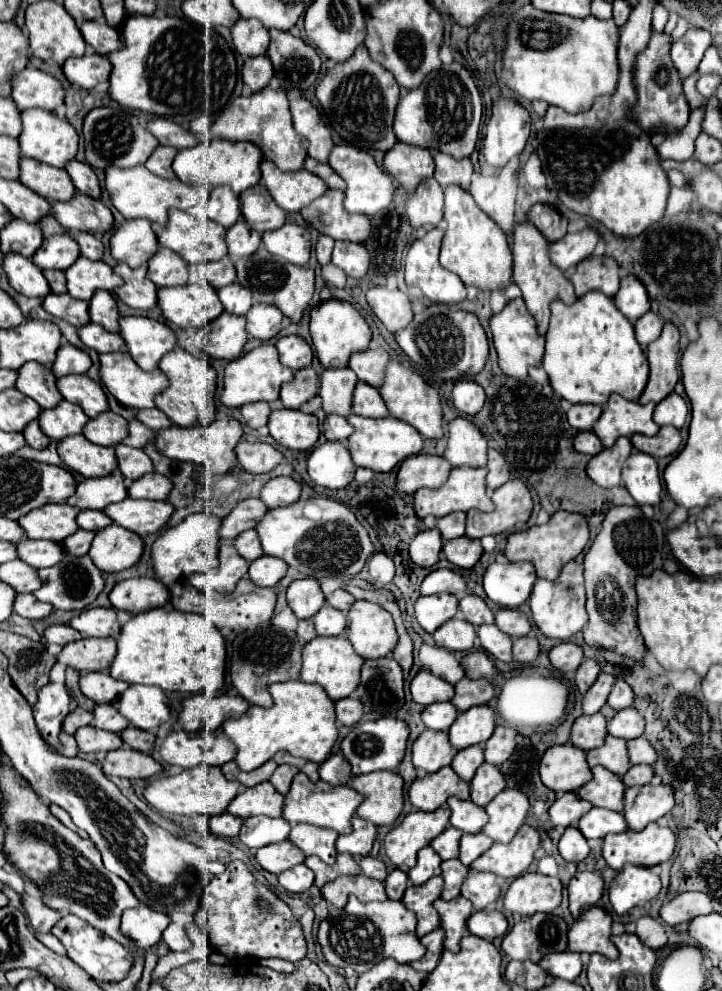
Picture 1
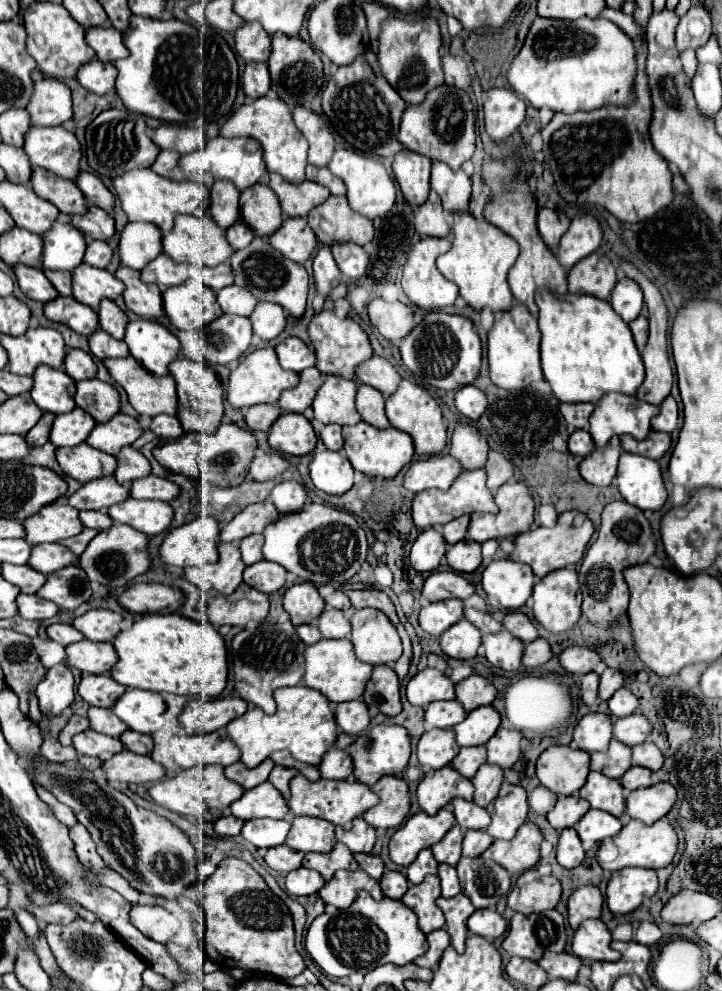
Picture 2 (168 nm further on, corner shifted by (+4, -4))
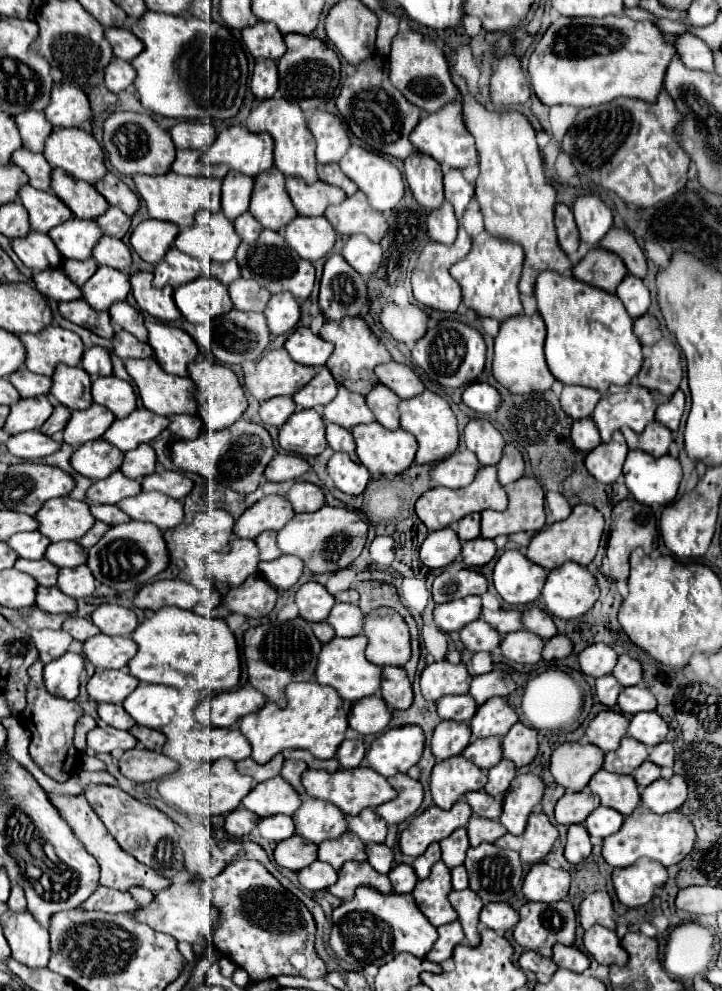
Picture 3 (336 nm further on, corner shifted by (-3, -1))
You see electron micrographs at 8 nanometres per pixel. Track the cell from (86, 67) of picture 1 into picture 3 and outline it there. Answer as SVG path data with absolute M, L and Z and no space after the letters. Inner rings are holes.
M114 59L108 69L106 69L106 87L112 91L112 93L120 93L124 91L128 85L132 85L134 81L134 67L128 63L128 61L122 61L122 59Z

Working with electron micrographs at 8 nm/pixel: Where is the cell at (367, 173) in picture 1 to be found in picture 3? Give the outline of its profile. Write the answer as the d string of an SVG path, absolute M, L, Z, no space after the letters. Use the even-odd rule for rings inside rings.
M352 145L342 157L340 169L366 193L368 203L376 211L394 209L404 197L402 173L382 155Z

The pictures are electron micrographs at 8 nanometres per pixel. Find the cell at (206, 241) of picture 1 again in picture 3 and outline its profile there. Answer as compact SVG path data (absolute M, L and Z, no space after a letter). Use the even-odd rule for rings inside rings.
M200 211L194 217L194 225L178 233L174 245L192 257L210 257L211 261L224 263L234 257L240 237L222 211Z

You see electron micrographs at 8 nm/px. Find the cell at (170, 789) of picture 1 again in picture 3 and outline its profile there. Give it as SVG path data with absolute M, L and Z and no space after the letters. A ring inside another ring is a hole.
M220 759L208 767L198 767L190 773L168 775L158 783L158 793L164 799L164 803L186 815L226 815L240 805L240 801L250 793L252 785L252 777L240 775L236 771L234 761Z

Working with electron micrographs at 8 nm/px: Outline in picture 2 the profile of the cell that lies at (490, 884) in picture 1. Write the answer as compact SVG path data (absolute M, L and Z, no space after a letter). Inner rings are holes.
M465 860L457 864L461 892L471 900L475 908L495 908L497 900L511 888L511 876L491 860Z

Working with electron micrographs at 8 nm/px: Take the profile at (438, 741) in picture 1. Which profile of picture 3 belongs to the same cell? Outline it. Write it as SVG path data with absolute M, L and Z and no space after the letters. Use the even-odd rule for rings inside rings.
M440 721L432 735L432 753L436 761L444 761L448 757L460 755L470 743L470 727L458 721Z

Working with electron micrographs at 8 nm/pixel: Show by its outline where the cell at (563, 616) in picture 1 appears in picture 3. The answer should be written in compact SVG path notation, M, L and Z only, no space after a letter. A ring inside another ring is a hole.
M564 563L548 573L542 589L546 609L560 619L574 619L584 615L598 599L600 589L596 577L582 565Z

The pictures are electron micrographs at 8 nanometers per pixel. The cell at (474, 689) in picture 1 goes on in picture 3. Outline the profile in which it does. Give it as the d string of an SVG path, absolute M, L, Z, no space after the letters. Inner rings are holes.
M494 669L484 675L476 675L472 677L472 683L470 683L470 695L476 699L478 705L486 703L490 697L496 697L496 695L506 697L514 689L516 689L516 683L512 681L510 673L500 669Z

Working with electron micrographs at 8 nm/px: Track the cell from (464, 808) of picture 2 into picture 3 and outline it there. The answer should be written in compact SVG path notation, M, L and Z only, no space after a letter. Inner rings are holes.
M472 791L468 795L464 795L464 799L468 801L468 805L472 807L472 811L480 817L486 819L498 819L502 813L502 801L488 795L486 791Z

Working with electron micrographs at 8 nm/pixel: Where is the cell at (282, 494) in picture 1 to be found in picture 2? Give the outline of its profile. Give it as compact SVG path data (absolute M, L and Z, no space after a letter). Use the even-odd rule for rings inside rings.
M281 482L271 490L271 502L281 514L291 514L305 506L307 492L299 482Z

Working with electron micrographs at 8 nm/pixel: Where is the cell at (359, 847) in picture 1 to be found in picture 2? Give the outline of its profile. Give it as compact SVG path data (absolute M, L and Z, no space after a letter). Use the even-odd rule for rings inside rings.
M355 818L353 828L349 832L345 832L343 828L335 828L335 836L337 842L345 844L353 854L355 852L369 854L375 844L375 828L369 826L363 818Z

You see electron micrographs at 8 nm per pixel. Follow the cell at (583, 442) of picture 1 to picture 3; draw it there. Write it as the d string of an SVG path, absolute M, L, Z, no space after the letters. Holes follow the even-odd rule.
M590 417L578 419L572 423L572 443L576 449L586 451L586 453L596 449L602 443L600 433L598 433L598 429Z

